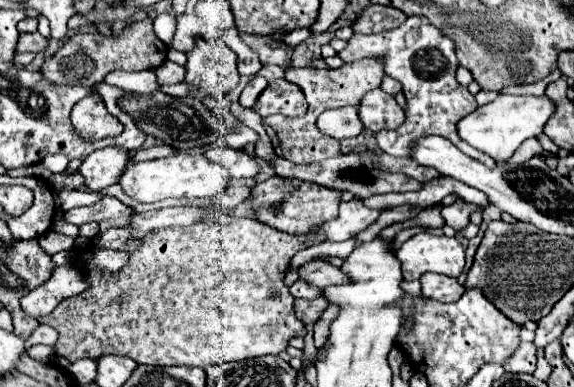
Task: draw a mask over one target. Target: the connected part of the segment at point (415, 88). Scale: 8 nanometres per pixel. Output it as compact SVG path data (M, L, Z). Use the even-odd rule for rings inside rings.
M408 16L408 20L388 32L376 34L376 56L384 62L384 72L392 78L396 78L402 84L402 92L406 96L406 124L398 130L381 130L375 133L376 142L382 148L382 152L392 156L412 156L412 146L424 138L424 136L442 136L454 142L456 148L460 148L464 154L476 158L478 162L486 166L496 166L494 160L490 160L488 154L478 152L470 144L462 142L456 124L470 112L478 108L476 98L456 80L456 70L460 66L454 50L454 42L446 38L430 20L422 16Z

